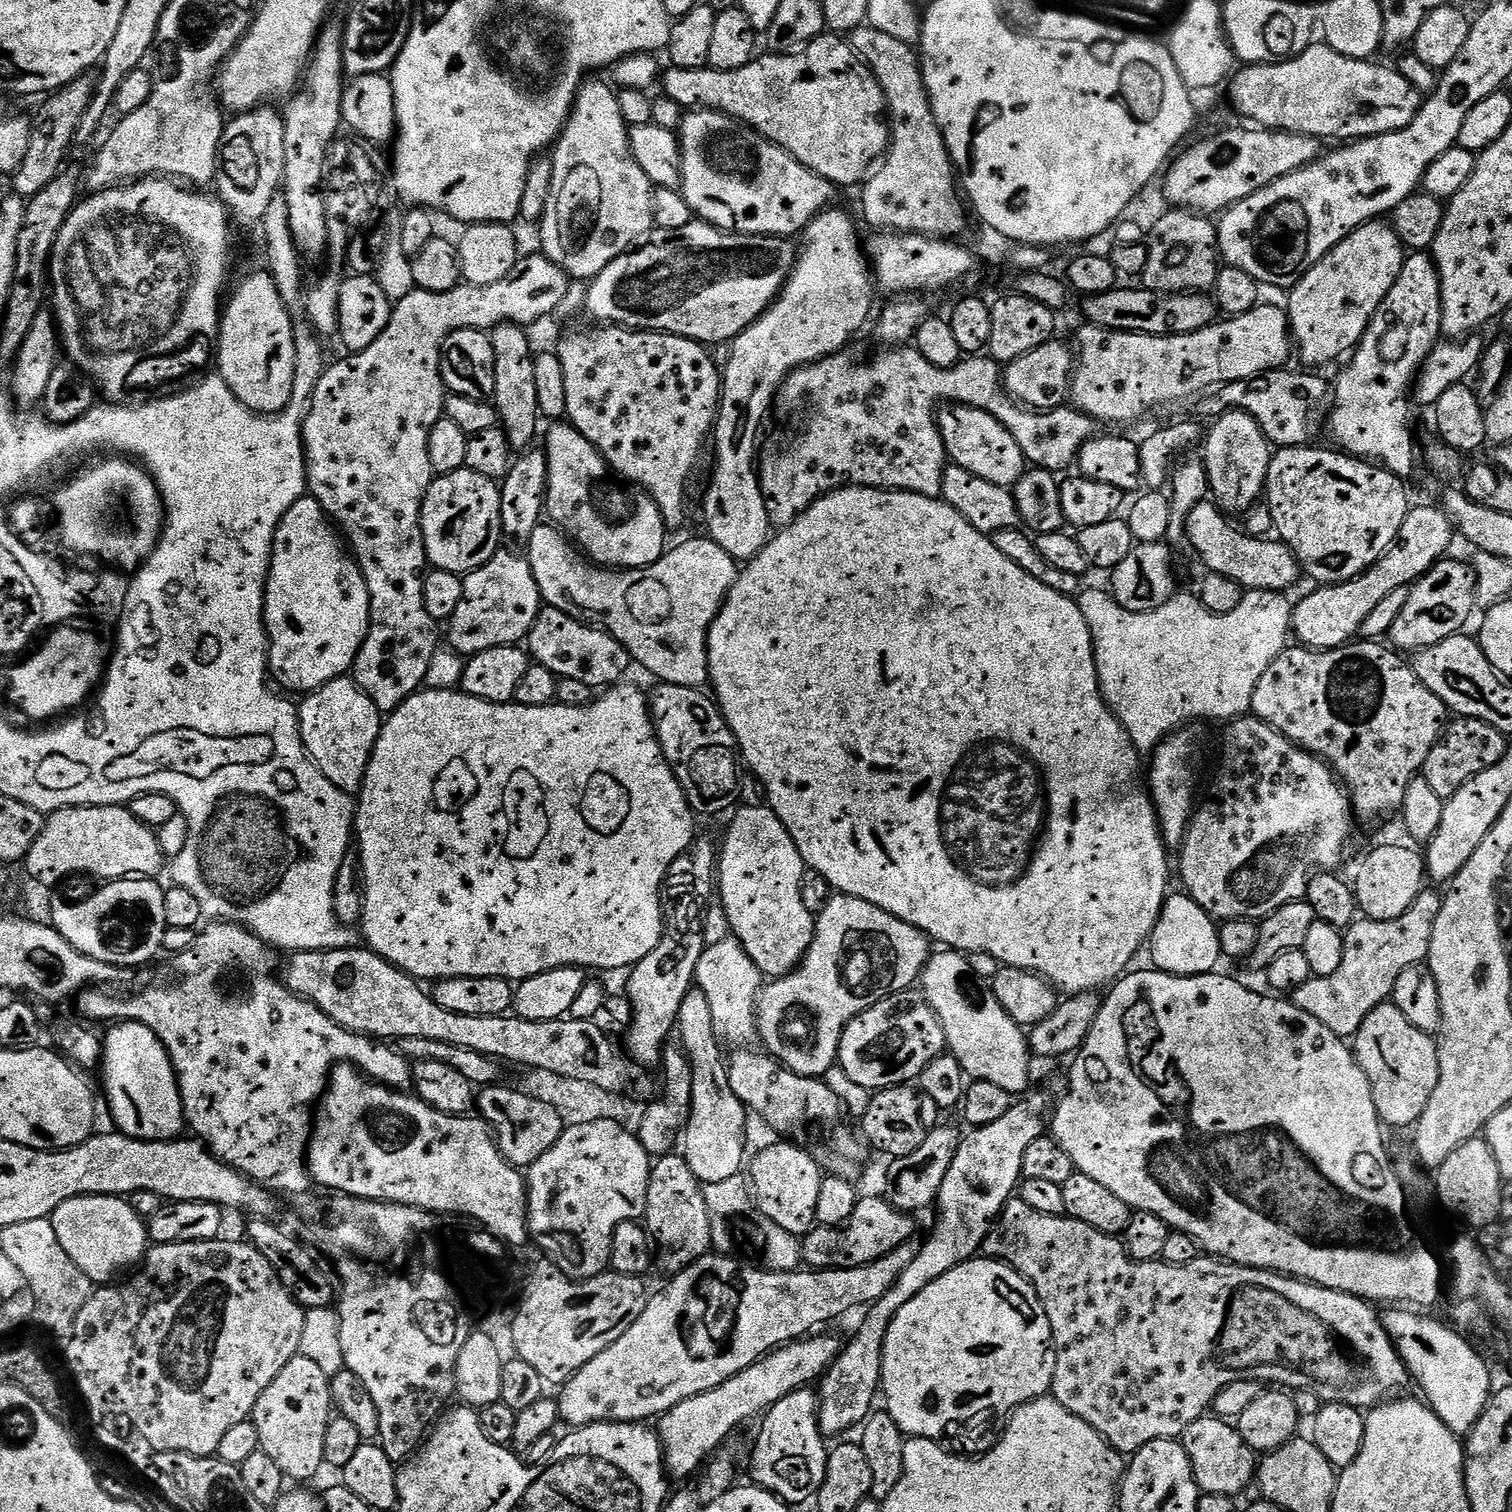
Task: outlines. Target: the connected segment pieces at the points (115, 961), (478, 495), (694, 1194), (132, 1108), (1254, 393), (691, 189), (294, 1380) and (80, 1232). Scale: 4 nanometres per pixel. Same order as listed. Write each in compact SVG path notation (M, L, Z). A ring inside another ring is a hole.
M125 878L105 883L93 896L88 896L77 904L67 904L62 898L56 898L51 925L58 930L58 934L62 934L62 938L66 938L66 942L70 942L70 946L74 946L74 950L82 950L82 954L98 962L119 968L139 969L139 964L148 964L156 955L161 955L164 935L168 929L164 888L156 883L152 878Z
M463 467L445 476L436 476L428 488L424 505L420 511L422 538L426 546L428 563L432 568L441 568L447 572L467 574L475 568L486 566L490 558L502 547L502 502L500 501L501 485L486 478L474 470Z
M669 1154L661 1156L653 1163L652 1173L646 1186L646 1210L642 1217L642 1223L648 1229L648 1236L652 1239L654 1249L654 1264L665 1272L665 1277L671 1278L682 1270L689 1268L694 1262L709 1255L712 1247L711 1228L713 1217L708 1212L704 1189L701 1182L694 1176L683 1154Z
M123 1021L113 1025L103 1039L102 1069L104 1068L104 1086L110 1112L117 1131L124 1136L144 1141L170 1141L183 1135L186 1128L184 1104L181 1102L180 1085L168 1051L161 1040L149 1027L142 1023Z
M1308 370L1288 371L1263 372L1261 376L1251 376L1217 387L1199 401L1200 412L1209 418L1222 416L1229 410L1250 414L1250 418L1258 422L1269 445L1277 449L1311 445L1319 441L1316 439L1319 438L1320 431L1323 428L1325 431L1326 428L1326 413L1330 408L1330 384L1320 376L1311 376L1308 373L1311 371Z
M692 110L685 115L678 133L680 142L680 191L697 221L712 224L724 232L741 236L783 236L796 238L814 217L837 203L837 185L814 174L782 146L772 144L749 124L725 112Z
M297 1354L282 1366L278 1378L262 1390L262 1398L258 1398L252 1411L250 1419L258 1430L260 1451L274 1458L289 1481L308 1482L304 1480L314 1479L325 1467L326 1426L334 1415L329 1379L310 1358Z
M79 1196L62 1202L51 1214L54 1234L62 1242L62 1250L70 1254L70 1262L86 1274L93 1285L107 1286L117 1279L123 1268L139 1265L149 1247L150 1237L145 1217L118 1196Z

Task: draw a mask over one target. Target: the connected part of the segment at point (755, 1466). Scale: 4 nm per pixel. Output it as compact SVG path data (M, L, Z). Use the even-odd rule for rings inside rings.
M807 1387L786 1394L786 1398L782 1398L774 1407L763 1413L759 1424L760 1433L757 1434L756 1445L752 1448L752 1476L756 1479L753 1480L755 1487L773 1492L789 1506L804 1504L807 1500L809 1503L826 1478L830 1451L829 1445L824 1445L827 1444L825 1436L820 1433L820 1402L817 1393L811 1387Z

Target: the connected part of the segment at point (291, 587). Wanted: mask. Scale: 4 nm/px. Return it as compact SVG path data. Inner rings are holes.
M306 494L282 518L272 543L272 561L264 591L264 624L268 627L268 671L271 679L292 692L316 692L331 680L347 677L372 625L370 594L355 556L346 547L337 525L310 494Z

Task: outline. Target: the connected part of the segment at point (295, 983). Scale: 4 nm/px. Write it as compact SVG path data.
M367 946L294 952L287 959L288 969L285 972L283 969L282 979L288 989L318 1006L338 1026L359 1036L385 1042L431 1038L434 1042L462 1046L462 1050L474 1050L474 1054L489 1056L497 1062L509 1060L521 1064L524 1070L541 1068L550 1070L550 1074L562 1074L562 1078L594 1082L602 1090L618 1093L627 1090L636 1098L645 1098L652 1092L652 1080L648 1077L651 1075L633 1064L619 1047L616 1049L596 1020L526 1021L515 1014L453 1014L451 1010L442 1010L427 991L423 992L416 977L408 976Z

